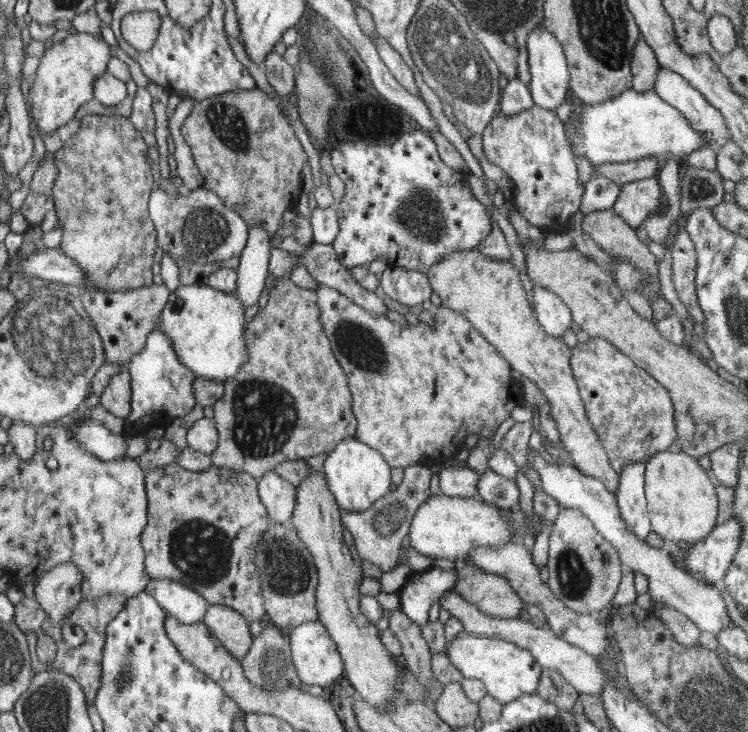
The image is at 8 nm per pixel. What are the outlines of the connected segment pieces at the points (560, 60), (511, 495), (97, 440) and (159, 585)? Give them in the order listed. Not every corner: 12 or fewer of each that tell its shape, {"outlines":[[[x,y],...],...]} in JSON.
{"outlines":[[[542,24],[529,34],[528,87],[554,111],[568,92],[565,49]],[[492,469],[478,479],[478,498],[510,509],[518,506],[515,480]],[[89,419],[73,430],[75,439],[99,459],[126,454],[126,438]],[[155,578],[153,595],[180,623],[200,623],[210,602],[172,579]]]}

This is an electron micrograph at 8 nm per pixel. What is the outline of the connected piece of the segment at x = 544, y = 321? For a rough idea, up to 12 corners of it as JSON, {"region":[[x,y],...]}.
{"region":[[543,287],[532,291],[541,327],[562,337],[573,322],[568,305]]}

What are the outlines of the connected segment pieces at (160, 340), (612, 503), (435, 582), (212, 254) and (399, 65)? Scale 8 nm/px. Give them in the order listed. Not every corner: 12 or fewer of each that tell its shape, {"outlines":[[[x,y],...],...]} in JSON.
{"outlines":[[[158,326],[126,365],[128,426],[188,414],[195,374]],[[528,448],[544,493],[581,510],[648,577],[656,603],[700,631],[731,622],[720,586],[678,568],[627,529],[617,497],[578,468]],[[456,569],[411,573],[398,590],[401,611],[421,627],[430,606],[457,584]],[[215,192],[174,198],[149,213],[163,254],[217,269],[248,245],[249,225]],[[377,32],[373,38],[382,62],[398,86],[421,98],[414,72],[403,56]]]}

